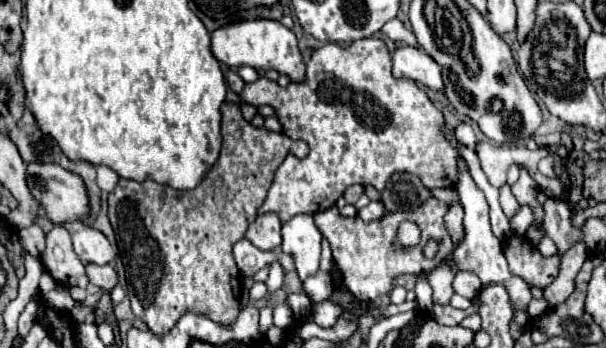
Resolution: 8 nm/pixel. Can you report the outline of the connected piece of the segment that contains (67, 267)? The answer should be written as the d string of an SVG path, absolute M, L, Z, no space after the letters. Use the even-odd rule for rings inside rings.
M54 225L46 233L46 249L42 253L44 269L56 279L62 287L86 287L88 277L84 273L84 265L74 253L70 233L64 225Z

